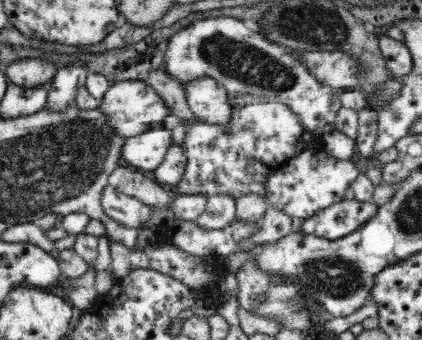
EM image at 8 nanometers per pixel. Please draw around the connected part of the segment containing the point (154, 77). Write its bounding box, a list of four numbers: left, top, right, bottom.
[145,70,197,126]

